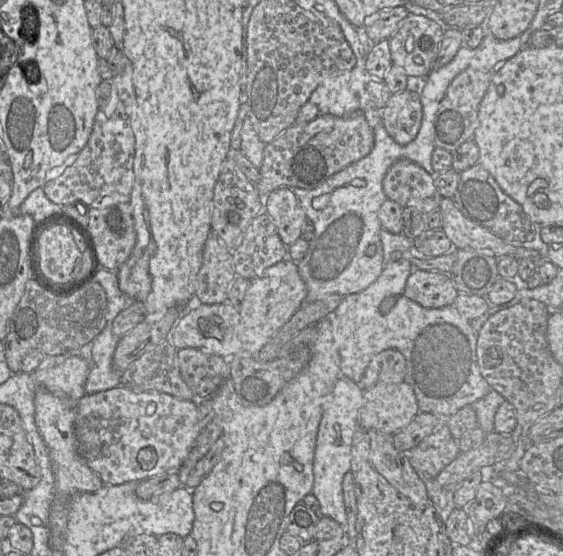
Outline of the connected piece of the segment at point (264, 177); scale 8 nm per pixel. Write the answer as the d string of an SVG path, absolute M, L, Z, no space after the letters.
M356 112L342 117L319 114L308 123L295 123L264 147L263 161L259 168L257 189L266 197L280 187L314 189L327 178L357 162L370 153L374 146L374 131L365 116Z

